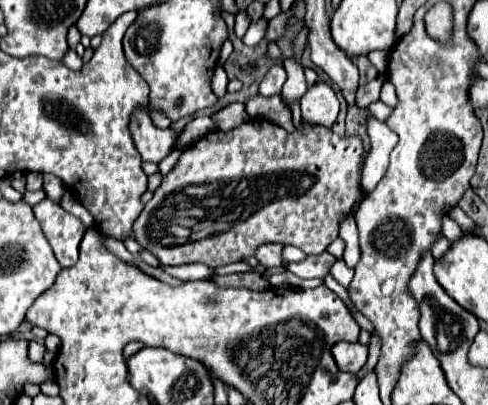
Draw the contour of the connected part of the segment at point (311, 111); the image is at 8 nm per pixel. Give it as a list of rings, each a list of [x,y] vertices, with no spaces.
[[[315,82],[313,86],[309,86],[299,104],[303,112],[303,122],[309,124],[333,126],[339,112],[339,100],[333,88],[327,86],[325,82]]]

